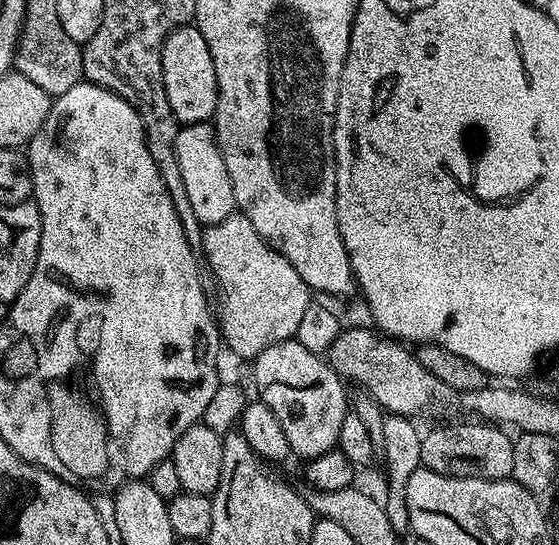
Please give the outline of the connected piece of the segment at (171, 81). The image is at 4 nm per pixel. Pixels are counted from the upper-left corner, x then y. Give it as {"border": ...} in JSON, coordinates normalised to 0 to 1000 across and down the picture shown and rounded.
{"border":[[[329,48],[299,64],[292,77],[288,99],[295,172],[302,180],[302,194],[309,194],[309,209],[322,229],[361,228],[376,222],[388,194],[388,136],[381,128],[381,106],[374,99],[374,84],[367,84],[367,70],[360,70],[354,51]]]}

